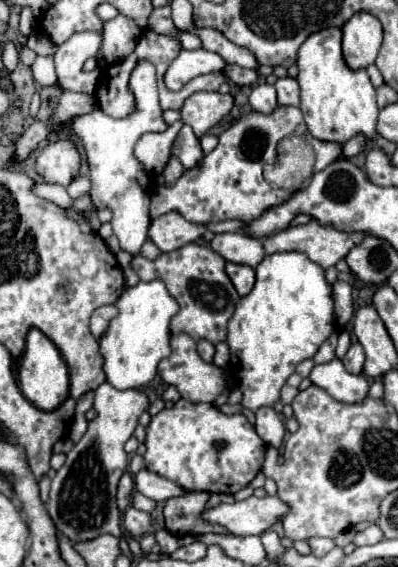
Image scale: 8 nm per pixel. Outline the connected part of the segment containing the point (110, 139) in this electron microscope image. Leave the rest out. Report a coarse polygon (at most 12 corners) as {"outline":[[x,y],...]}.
{"outline":[[155,66],[129,80],[135,110],[93,110],[59,128],[85,148],[91,198],[137,254],[147,240],[154,178],[133,148],[165,132]]}

